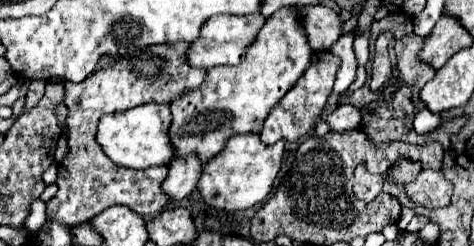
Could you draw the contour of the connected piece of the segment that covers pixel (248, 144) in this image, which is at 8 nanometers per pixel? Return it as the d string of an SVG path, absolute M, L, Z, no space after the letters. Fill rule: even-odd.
M239 134L237 138L229 140L229 146L225 146L225 150L217 154L217 158L209 160L203 166L203 174L197 188L209 206L227 212L243 212L269 196L273 182L281 170L283 152L285 140L265 146L259 134Z

